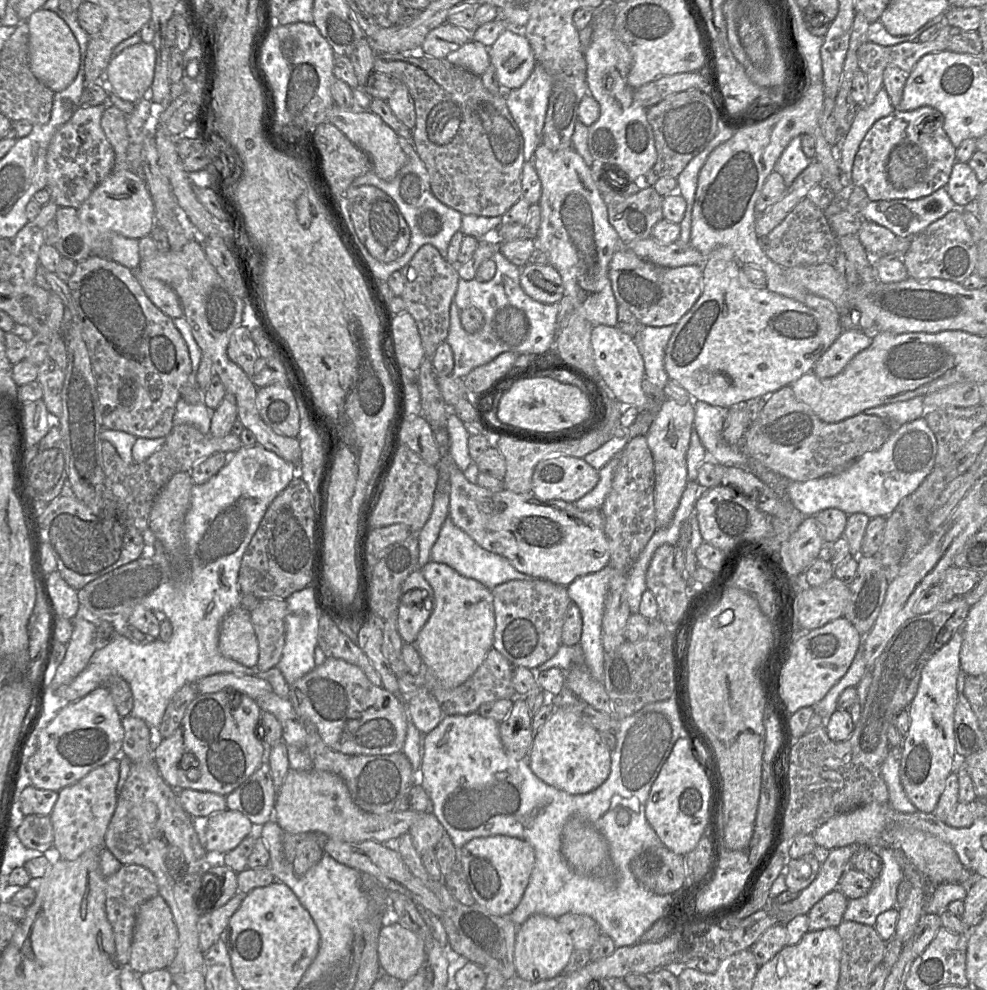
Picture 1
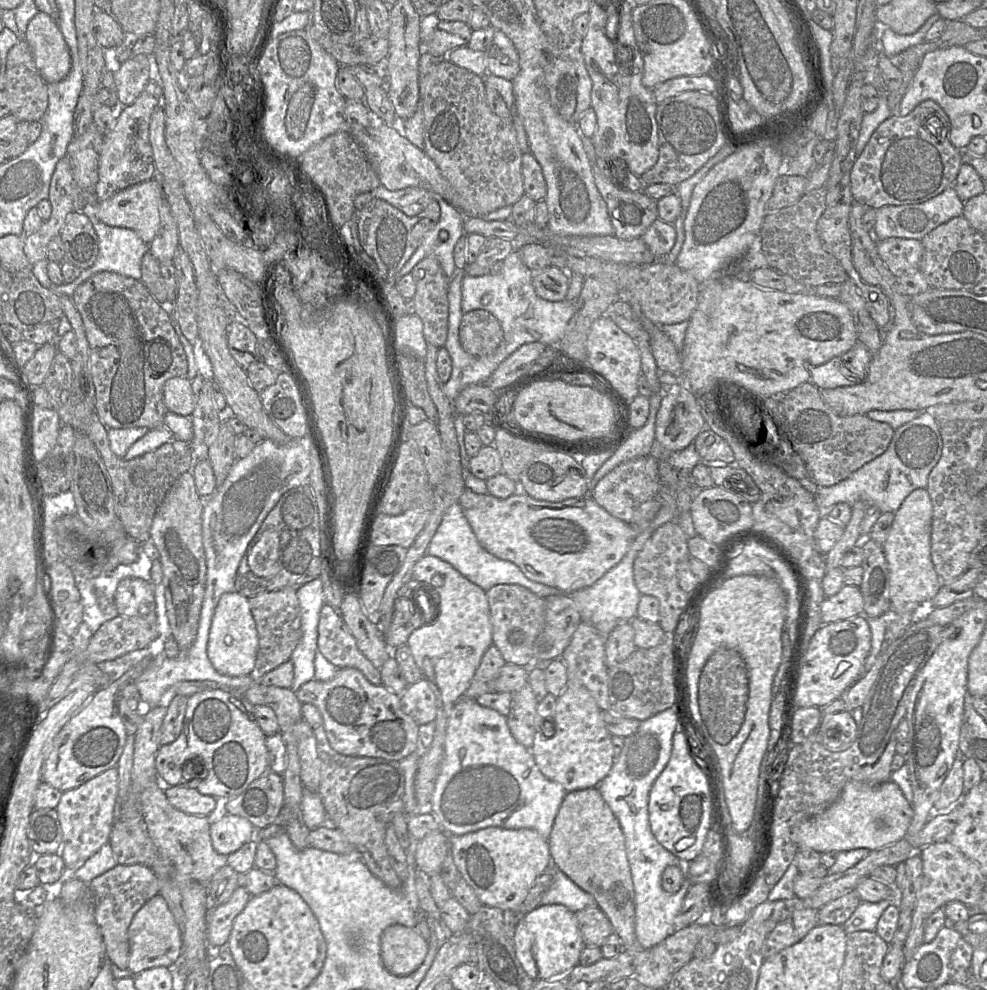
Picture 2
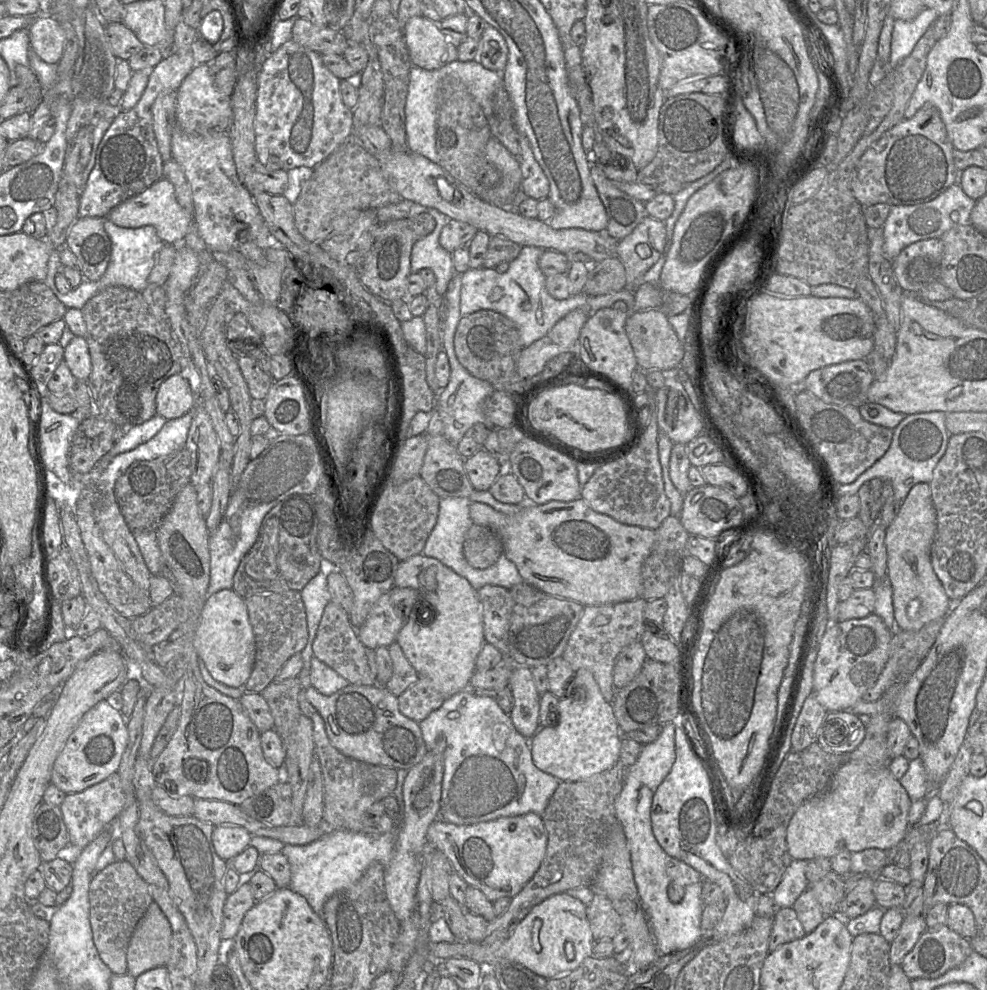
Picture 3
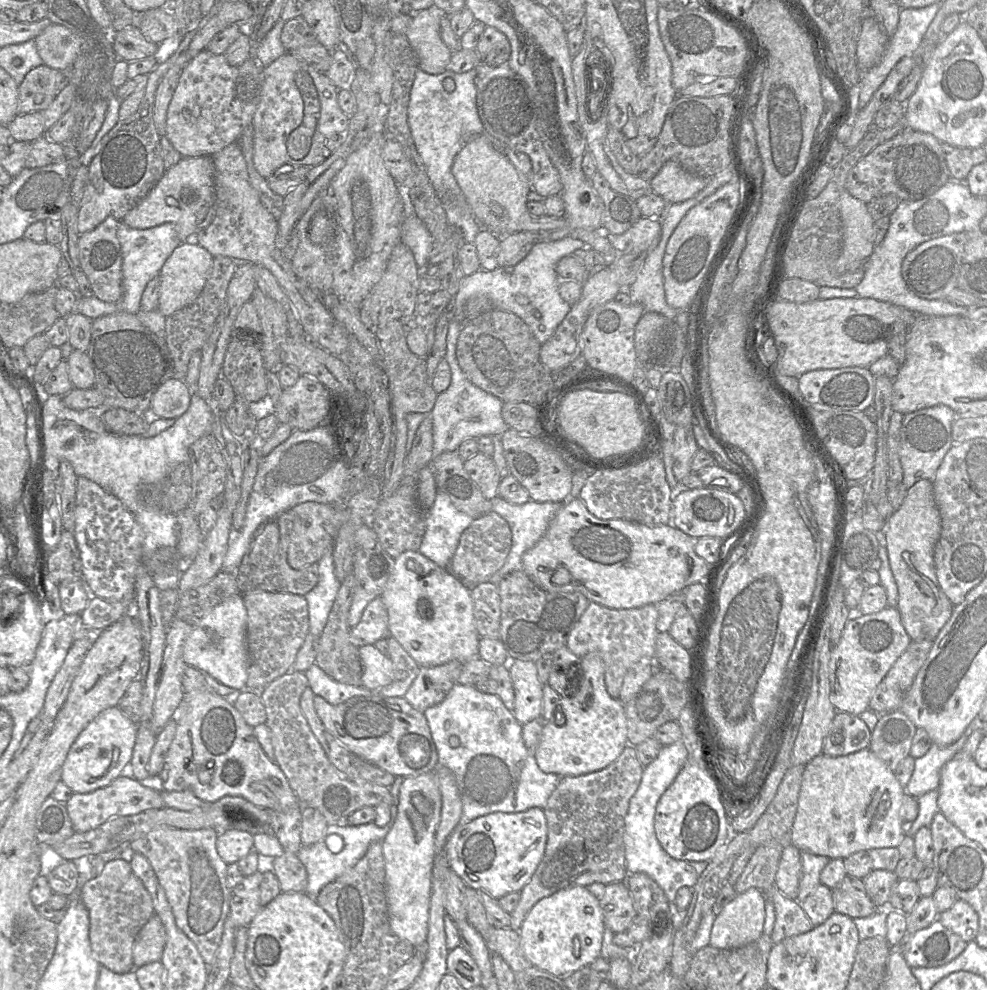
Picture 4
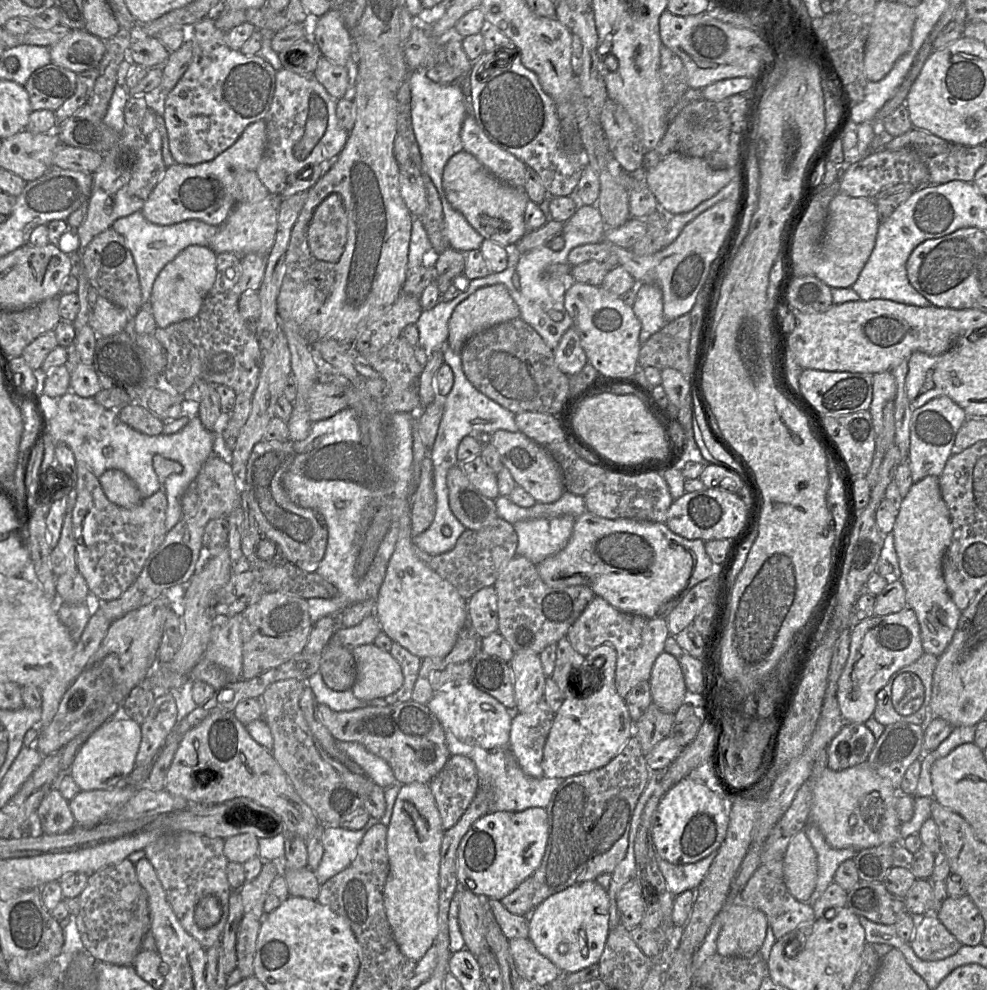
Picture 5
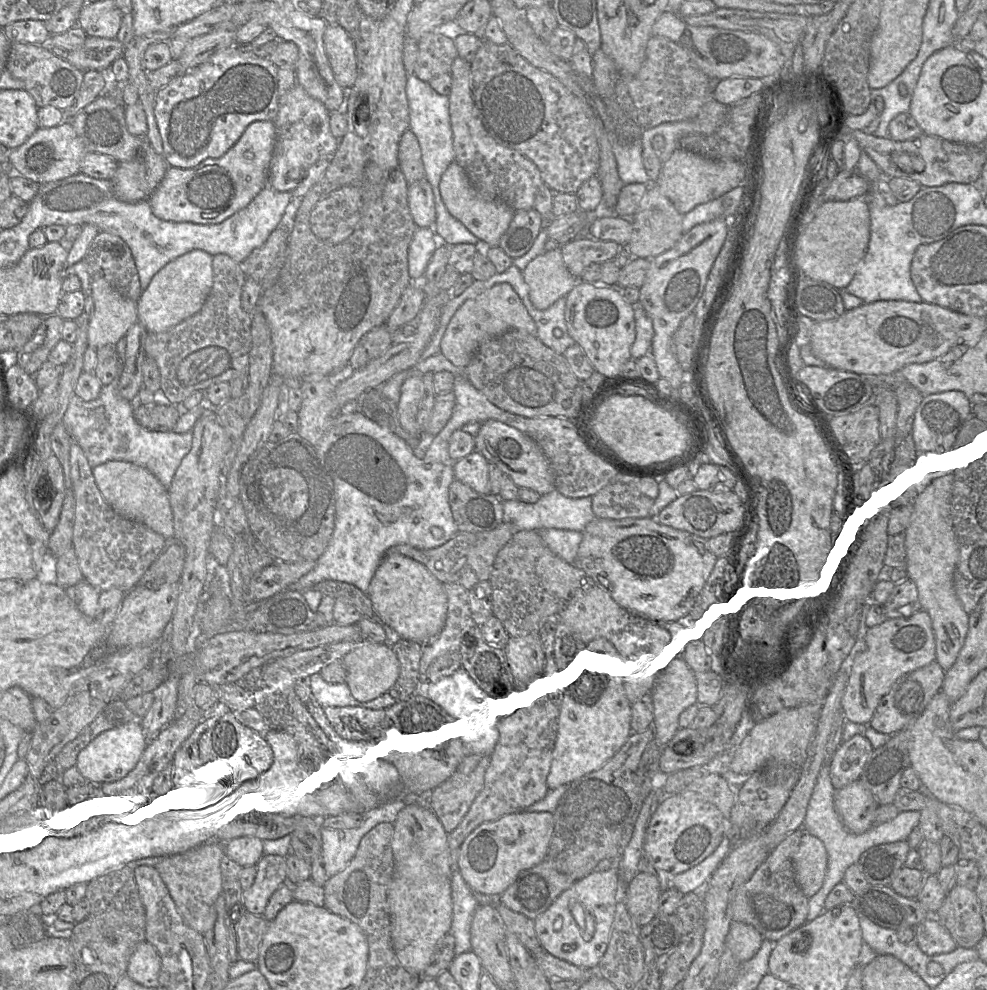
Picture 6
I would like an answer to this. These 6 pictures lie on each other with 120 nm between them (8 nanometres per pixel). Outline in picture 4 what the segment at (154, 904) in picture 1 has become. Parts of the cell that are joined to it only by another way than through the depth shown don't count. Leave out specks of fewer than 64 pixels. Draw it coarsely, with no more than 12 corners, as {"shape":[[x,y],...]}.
{"shape":[[153,914],[137,935],[133,963],[161,961],[166,929]]}

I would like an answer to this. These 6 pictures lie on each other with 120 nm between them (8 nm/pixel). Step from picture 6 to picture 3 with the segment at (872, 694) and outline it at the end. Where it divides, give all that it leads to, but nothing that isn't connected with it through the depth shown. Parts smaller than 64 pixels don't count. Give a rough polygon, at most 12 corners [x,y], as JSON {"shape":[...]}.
{"shape":[[876,614],[827,628],[813,693],[850,709],[874,685],[892,635]]}

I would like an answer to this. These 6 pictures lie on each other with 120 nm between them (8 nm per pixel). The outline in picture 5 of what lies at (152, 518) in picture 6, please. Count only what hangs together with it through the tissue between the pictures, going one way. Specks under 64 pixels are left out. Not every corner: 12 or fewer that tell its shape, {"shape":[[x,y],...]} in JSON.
{"shape":[[106,470],[98,480],[117,506],[134,508],[143,500],[122,470]]}

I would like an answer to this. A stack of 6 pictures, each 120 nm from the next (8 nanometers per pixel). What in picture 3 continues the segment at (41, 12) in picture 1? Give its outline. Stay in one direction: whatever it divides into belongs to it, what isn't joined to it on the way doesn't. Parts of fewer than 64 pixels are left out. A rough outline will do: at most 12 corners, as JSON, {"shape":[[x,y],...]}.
{"shape":[[47,13],[28,28],[40,59],[58,64],[65,33]]}

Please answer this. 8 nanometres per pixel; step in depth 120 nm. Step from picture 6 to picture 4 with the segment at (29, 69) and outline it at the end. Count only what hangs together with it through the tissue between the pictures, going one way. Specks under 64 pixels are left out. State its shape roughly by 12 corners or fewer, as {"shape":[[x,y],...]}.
{"shape":[[44,64],[18,87],[18,114],[45,110],[65,86]]}

